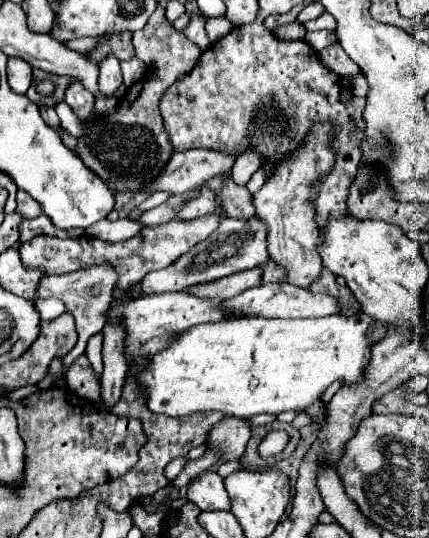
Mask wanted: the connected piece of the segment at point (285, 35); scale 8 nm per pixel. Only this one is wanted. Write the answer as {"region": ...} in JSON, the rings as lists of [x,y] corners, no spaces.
{"region":[[[294,22],[290,26],[278,26],[278,30],[272,30],[272,34],[278,38],[278,40],[304,40],[304,26],[300,22]]]}

